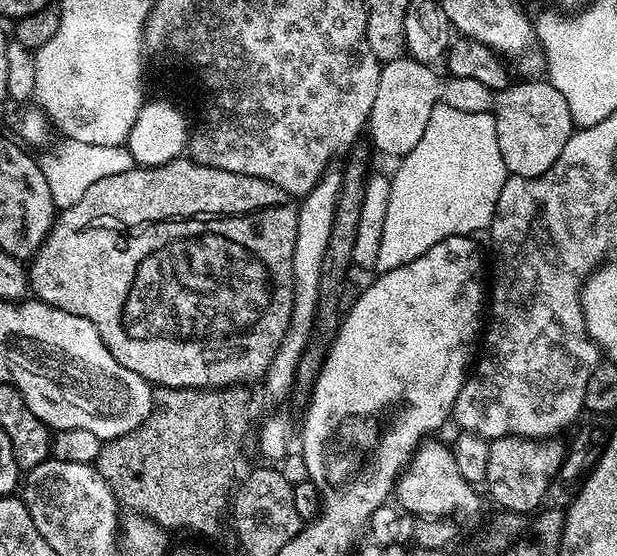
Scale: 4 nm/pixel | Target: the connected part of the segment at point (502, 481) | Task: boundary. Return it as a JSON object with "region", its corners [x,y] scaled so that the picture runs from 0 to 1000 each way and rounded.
{"region":[[[806,786],[794,799],[794,835],[788,847],[788,881],[812,917],[861,924],[882,906],[882,892],[914,829],[917,800],[908,790]]]}

